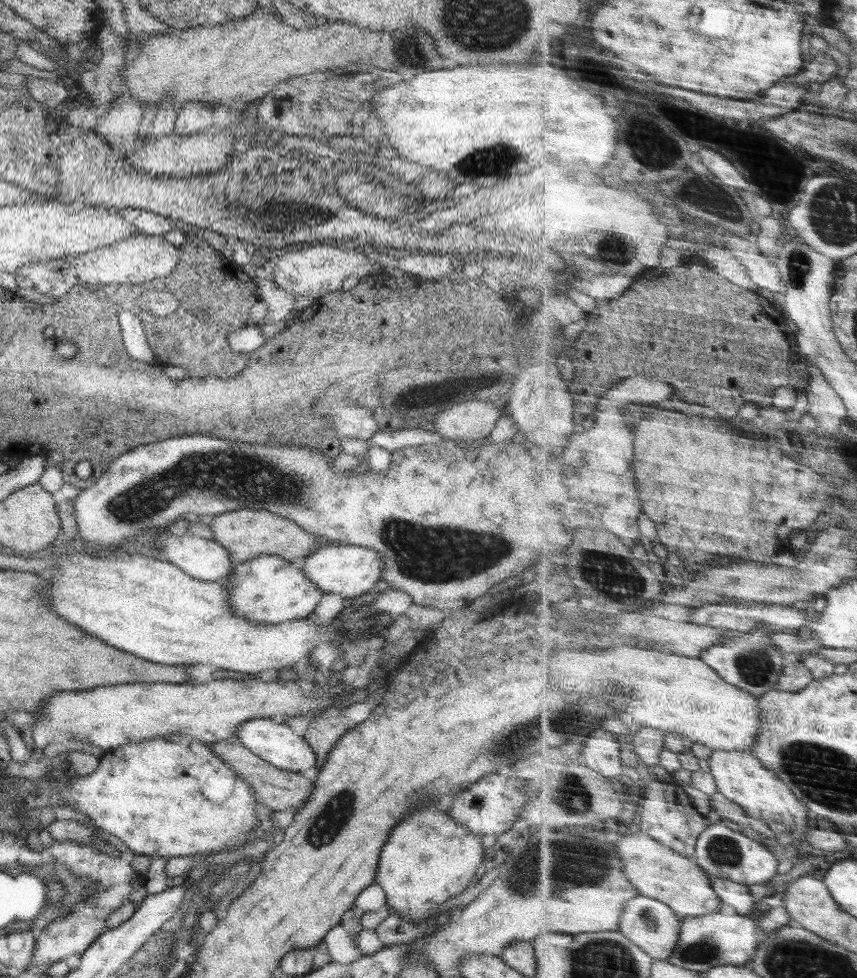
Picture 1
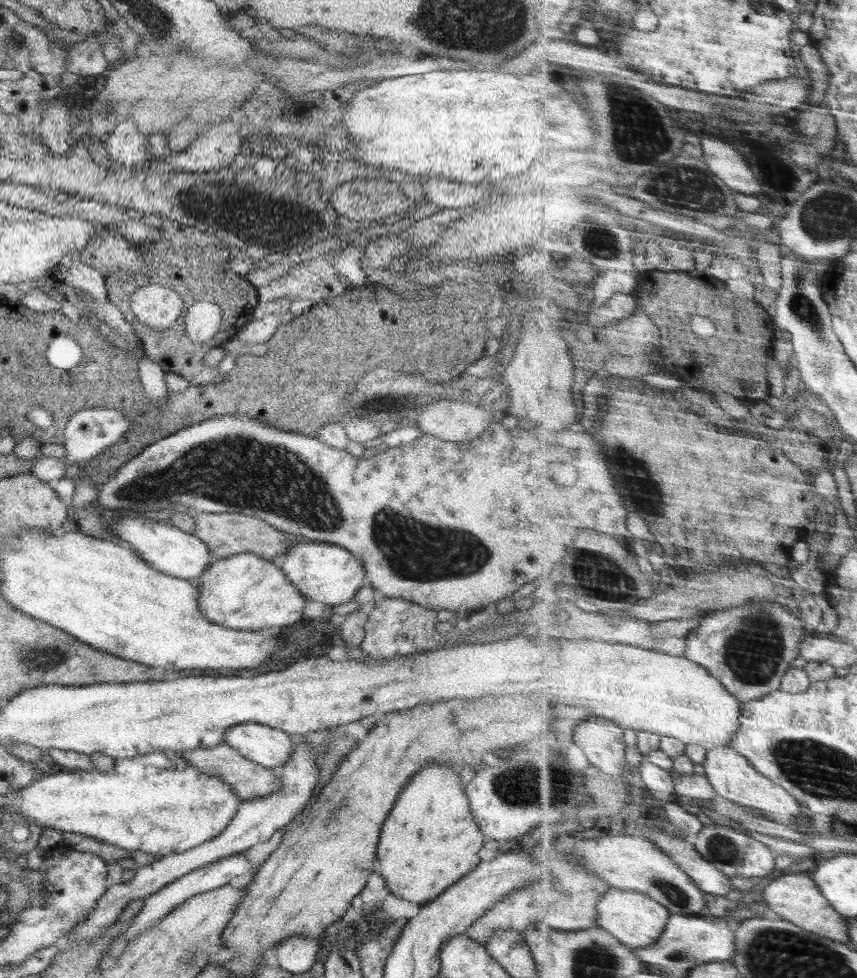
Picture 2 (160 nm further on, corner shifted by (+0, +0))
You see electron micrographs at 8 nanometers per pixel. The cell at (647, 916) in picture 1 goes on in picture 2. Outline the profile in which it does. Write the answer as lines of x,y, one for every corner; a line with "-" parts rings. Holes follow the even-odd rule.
612,888
598,903
599,926
609,930
633,949
656,944
664,934
673,912
659,900
644,892

